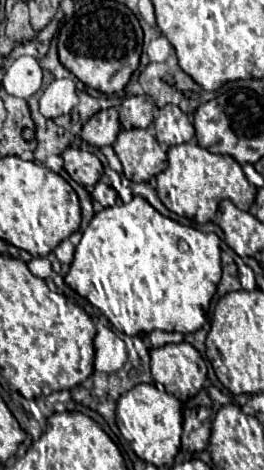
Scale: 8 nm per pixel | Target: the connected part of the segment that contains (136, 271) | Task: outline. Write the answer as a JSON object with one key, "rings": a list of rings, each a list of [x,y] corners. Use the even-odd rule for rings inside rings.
{"rings":[[[134,197],[130,203],[124,203],[124,205],[118,205],[118,207],[106,207],[102,209],[100,213],[96,213],[92,217],[92,221],[88,223],[88,227],[84,229],[82,233],[82,239],[80,243],[76,245],[76,253],[74,253],[74,261],[70,263],[70,271],[68,275],[64,277],[64,281],[80,295],[80,297],[86,299],[92,306],[98,307],[106,317],[108,321],[118,329],[118,331],[124,331],[126,335],[138,335],[138,333],[150,333],[154,329],[160,329],[160,331],[178,331],[178,333],[194,333],[198,331],[204,323],[206,323],[206,315],[208,315],[208,309],[210,309],[210,299],[212,295],[216,293],[216,285],[220,281],[222,274],[221,264],[221,248],[220,239],[216,233],[204,233],[204,231],[198,231],[194,227],[186,227],[186,225],[180,225],[178,221],[172,221],[170,217],[164,217],[160,215],[144,197]]]}

